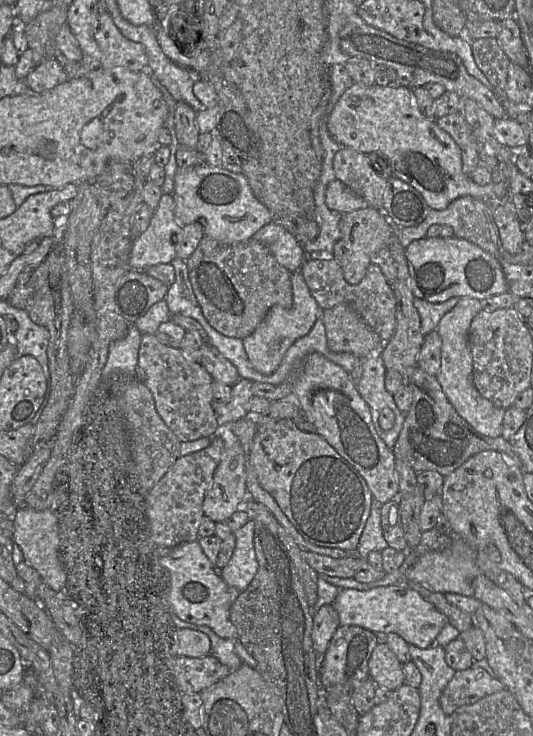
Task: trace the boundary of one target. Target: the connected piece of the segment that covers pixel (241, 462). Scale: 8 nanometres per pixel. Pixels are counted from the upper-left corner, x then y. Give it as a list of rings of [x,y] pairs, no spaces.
[[[218,426],[216,435],[224,439],[224,451],[203,502],[204,516],[207,516],[215,523],[227,521],[236,511],[242,508],[249,496],[246,487],[246,455],[241,443],[228,430],[228,427]]]

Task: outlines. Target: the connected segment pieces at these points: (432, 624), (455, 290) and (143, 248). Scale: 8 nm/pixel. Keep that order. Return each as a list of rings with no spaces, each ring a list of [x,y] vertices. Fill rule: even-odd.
[[[404,584],[381,586],[371,590],[340,589],[332,603],[340,625],[354,625],[373,633],[395,633],[409,645],[425,649],[436,642],[436,637],[449,623],[445,615],[425,601],[415,590]]]
[[[456,236],[414,240],[405,248],[405,257],[413,295],[431,303],[444,302],[455,296],[482,300],[509,291],[500,262],[479,246]]]
[[[163,193],[147,229],[132,242],[129,266],[145,271],[157,264],[169,264],[176,256],[182,226],[175,217],[173,194]]]

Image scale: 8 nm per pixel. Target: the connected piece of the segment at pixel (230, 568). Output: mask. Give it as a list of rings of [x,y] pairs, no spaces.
[[[249,520],[233,534],[236,546],[228,564],[221,569],[221,577],[229,587],[242,592],[247,589],[258,571],[253,541],[253,521]]]

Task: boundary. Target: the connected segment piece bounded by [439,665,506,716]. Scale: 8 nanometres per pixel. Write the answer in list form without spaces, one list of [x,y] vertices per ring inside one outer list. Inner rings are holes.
[[[472,665],[455,672],[440,696],[440,706],[447,716],[451,716],[457,708],[504,689],[504,684],[498,678]]]

